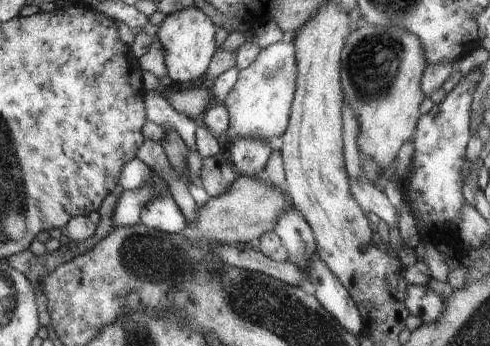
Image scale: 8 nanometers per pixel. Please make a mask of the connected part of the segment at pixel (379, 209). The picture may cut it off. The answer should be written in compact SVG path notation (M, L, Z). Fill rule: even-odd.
M359 177L353 183L353 195L357 197L361 209L377 215L377 219L383 219L389 229L399 229L399 211L391 205L385 193L379 193L373 185L369 185L363 177Z

